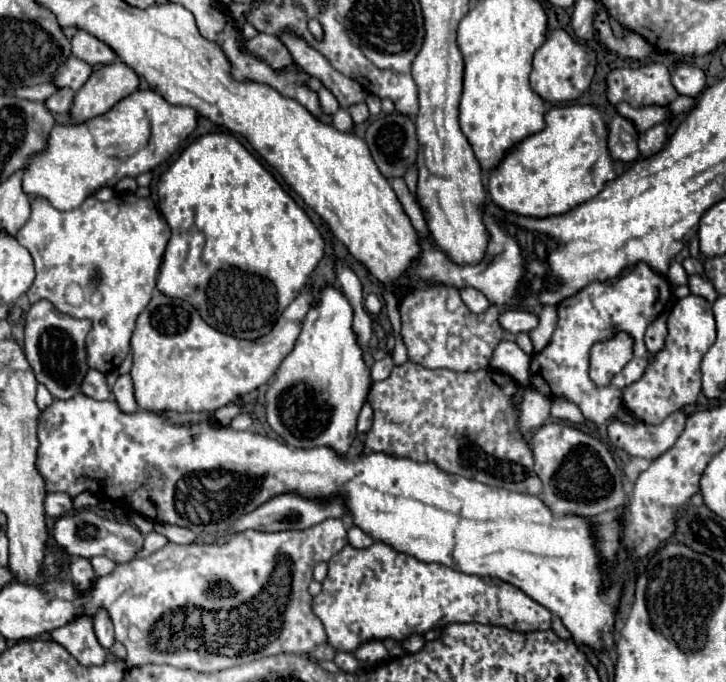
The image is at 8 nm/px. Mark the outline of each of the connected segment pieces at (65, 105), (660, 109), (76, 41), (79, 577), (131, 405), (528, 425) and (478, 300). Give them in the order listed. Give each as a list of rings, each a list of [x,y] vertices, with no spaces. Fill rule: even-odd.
[[[61,88],[61,90],[57,90],[51,98],[47,98],[45,104],[47,104],[47,108],[49,108],[51,112],[65,114],[65,112],[71,110],[73,98],[75,98],[75,92],[73,92],[71,88]]]
[[[619,104],[617,106],[619,114],[625,116],[635,124],[639,132],[649,130],[655,124],[663,124],[669,118],[669,106],[643,106],[643,108],[633,108],[629,104]]]
[[[77,30],[77,34],[71,40],[71,46],[73,46],[73,56],[85,60],[91,66],[109,64],[117,58],[115,52],[105,42],[97,40],[95,36],[91,36],[85,30]]]
[[[85,558],[71,562],[69,572],[71,572],[71,578],[77,580],[77,584],[89,584],[89,580],[93,580],[93,576],[95,576],[89,560],[85,560]]]
[[[123,374],[117,378],[117,382],[113,386],[113,396],[115,396],[117,404],[121,404],[123,412],[135,412],[137,410],[137,402],[133,396],[133,380],[129,374]]]
[[[531,388],[525,390],[523,402],[521,402],[521,414],[519,414],[519,432],[529,434],[531,430],[543,426],[543,422],[549,418],[551,400],[545,400],[539,392],[533,392]]]
[[[465,288],[465,292],[461,292],[461,298],[475,314],[481,314],[489,308],[489,300],[485,300],[485,296],[481,296],[481,292],[477,292],[475,288]]]

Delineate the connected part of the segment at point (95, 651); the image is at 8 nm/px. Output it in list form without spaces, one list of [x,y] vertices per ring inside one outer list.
[[[77,620],[77,624],[61,626],[51,632],[51,638],[65,646],[67,652],[83,666],[103,664],[107,660],[107,650],[97,642],[91,620]]]

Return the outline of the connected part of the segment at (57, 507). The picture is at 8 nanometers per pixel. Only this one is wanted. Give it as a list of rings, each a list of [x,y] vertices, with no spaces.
[[[63,492],[47,494],[43,508],[45,508],[45,516],[61,518],[63,514],[67,514],[67,512],[73,510],[73,500],[71,500],[71,496],[65,496]]]

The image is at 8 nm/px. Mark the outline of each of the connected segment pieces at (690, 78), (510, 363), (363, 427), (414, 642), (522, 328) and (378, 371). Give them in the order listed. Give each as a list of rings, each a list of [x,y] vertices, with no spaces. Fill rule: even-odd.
[[[681,60],[681,62],[677,62],[677,66],[671,74],[671,82],[679,94],[695,98],[705,88],[705,72],[701,68],[697,68],[695,64]]]
[[[501,342],[491,358],[491,368],[499,370],[501,374],[511,376],[513,380],[521,382],[523,388],[529,384],[529,360],[527,356],[515,342]]]
[[[363,406],[361,408],[361,414],[359,414],[359,422],[357,422],[357,430],[359,432],[367,432],[373,424],[373,410],[369,406]]]
[[[415,634],[407,638],[407,640],[404,640],[401,644],[403,648],[407,650],[408,653],[413,654],[421,650],[421,648],[423,648],[423,646],[425,645],[425,643],[426,640],[424,636]]]
[[[505,310],[499,314],[499,324],[503,330],[509,330],[513,334],[519,332],[529,332],[537,326],[537,316],[531,312],[521,312],[521,310]]]
[[[385,356],[383,360],[379,360],[379,362],[375,362],[373,366],[371,366],[371,372],[373,372],[373,378],[387,378],[389,374],[391,374],[391,370],[393,370],[393,360],[391,360],[391,356]]]

